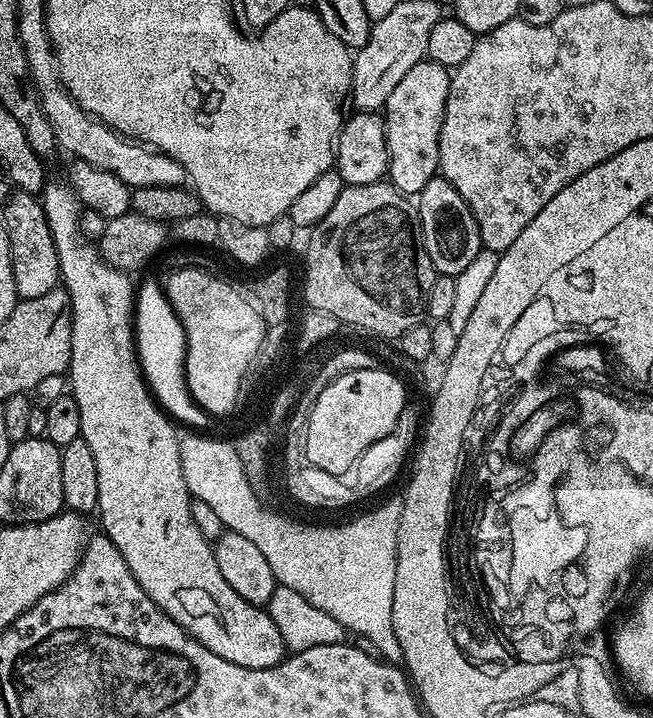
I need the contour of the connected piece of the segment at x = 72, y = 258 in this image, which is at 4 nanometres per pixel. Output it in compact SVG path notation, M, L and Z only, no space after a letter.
M61 182L61 184L46 185L44 196L42 195L42 203L46 214L46 222L50 226L50 234L54 238L54 250L58 250L62 287L72 300L72 357L70 358L70 366L66 376L70 381L70 394L78 402L78 414L82 414L81 437L86 442L86 446L90 446L90 451L94 453L94 462L98 466L98 502L96 506L98 517L100 516L100 524L104 527L101 528L103 535L109 536L114 542L114 546L118 546L126 566L130 566L130 574L134 574L138 586L142 586L142 590L146 590L146 594L156 603L156 607L162 609L174 622L178 622L178 626L182 626L188 635L193 636L198 642L202 642L202 646L206 646L206 650L218 654L218 658L226 658L226 662L234 662L234 666L246 666L250 670L262 670L280 663L286 655L286 649L282 634L278 634L278 626L274 626L274 622L267 610L258 605L252 605L226 582L218 568L215 547L203 536L197 523L194 522L194 518L191 517L191 506L194 497L189 492L186 486L186 478L182 474L181 437L176 436L177 425L169 419L164 409L161 408L149 391L137 357L137 345L134 335L134 284L132 286L131 282L128 281L131 280L129 273L122 272L119 268L107 264L100 254L99 247L93 241L87 240L82 234L80 229L82 205L71 184Z

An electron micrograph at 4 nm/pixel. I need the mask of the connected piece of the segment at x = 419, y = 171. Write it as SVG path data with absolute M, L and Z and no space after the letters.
M422 59L410 67L402 82L391 91L382 109L388 143L387 179L404 193L415 197L438 174L440 166L440 131L446 110L446 98L452 81L449 69L430 59Z

